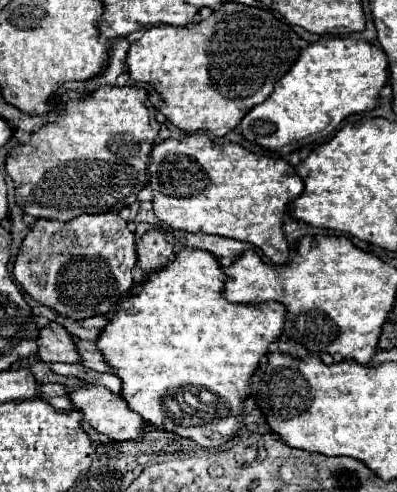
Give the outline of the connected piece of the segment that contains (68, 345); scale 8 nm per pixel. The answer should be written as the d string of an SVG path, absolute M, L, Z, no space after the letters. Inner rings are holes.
M50 322L38 330L38 358L42 362L80 362L76 350L76 338L72 338L64 326Z

